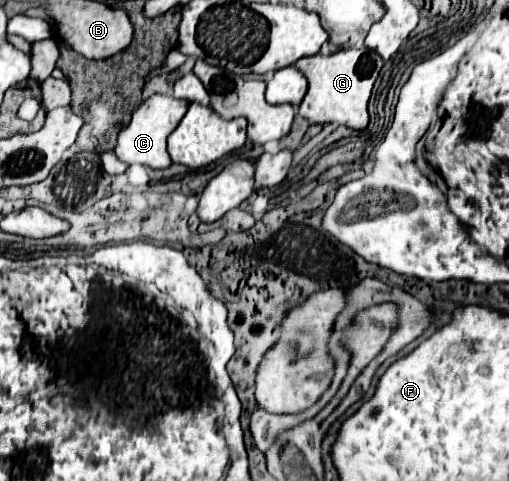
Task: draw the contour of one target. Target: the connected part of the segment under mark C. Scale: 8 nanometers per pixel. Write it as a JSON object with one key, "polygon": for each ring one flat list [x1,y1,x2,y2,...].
{"polygon":[[153,94,141,102,141,106,133,112,127,128,119,132,119,140,115,146,115,154,125,164,143,164,149,168,167,168,171,158,167,154,167,136,177,128,181,118,189,108,187,100,177,100,165,94]]}

